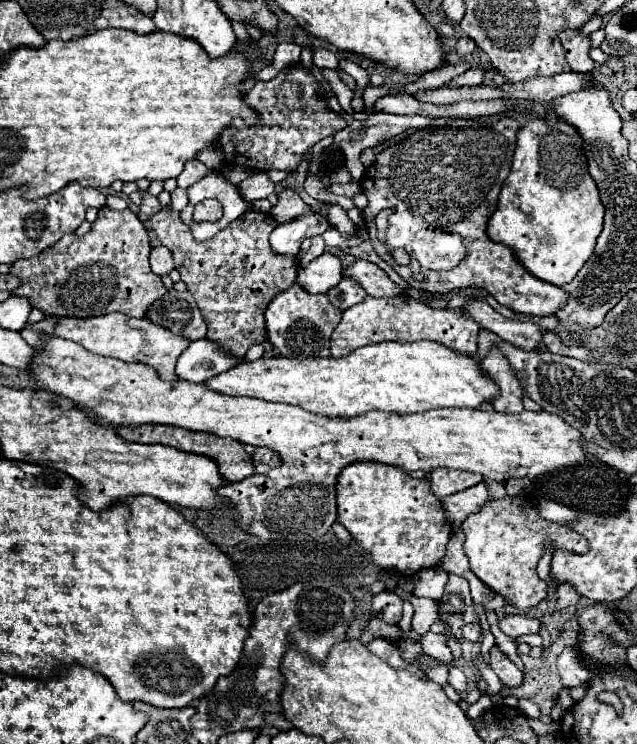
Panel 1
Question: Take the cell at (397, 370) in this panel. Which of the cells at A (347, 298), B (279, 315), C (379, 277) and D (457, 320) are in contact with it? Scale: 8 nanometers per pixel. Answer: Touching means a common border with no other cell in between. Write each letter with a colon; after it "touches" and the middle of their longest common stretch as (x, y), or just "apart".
A: apart
B: touches (304, 358)
C: apart
D: touches (407, 341)

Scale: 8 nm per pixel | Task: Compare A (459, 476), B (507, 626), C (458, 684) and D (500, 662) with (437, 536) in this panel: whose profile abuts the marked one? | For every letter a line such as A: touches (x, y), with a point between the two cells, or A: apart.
A: touches (431, 488)
B: apart
C: apart
D: apart

